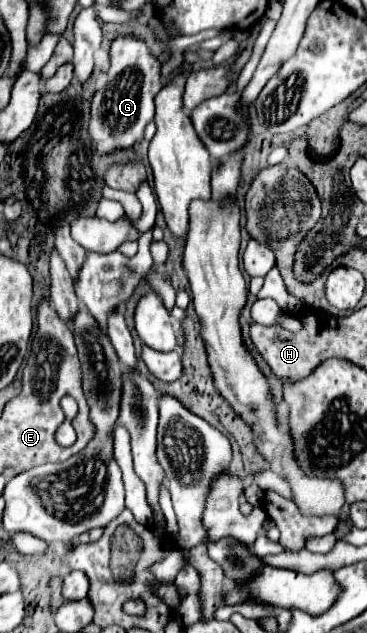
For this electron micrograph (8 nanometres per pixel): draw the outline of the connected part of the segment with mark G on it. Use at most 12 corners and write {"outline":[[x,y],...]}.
{"outline":[[113,40],[89,124],[99,154],[131,148],[155,114],[161,64]]}

